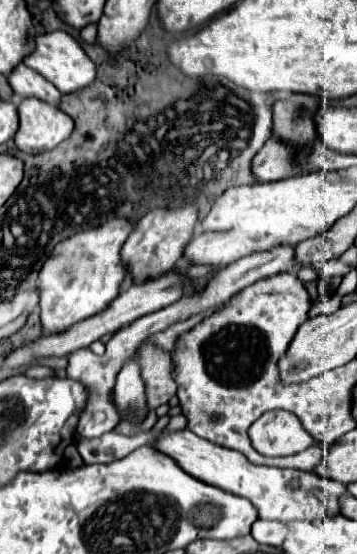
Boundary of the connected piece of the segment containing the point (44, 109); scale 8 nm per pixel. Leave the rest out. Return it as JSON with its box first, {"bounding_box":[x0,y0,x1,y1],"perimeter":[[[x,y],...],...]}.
{"bounding_box":[16,101,74,153],"perimeter":[[[22,101],[18,105],[20,129],[16,133],[16,147],[24,153],[52,151],[74,131],[70,115],[44,101]]]}

